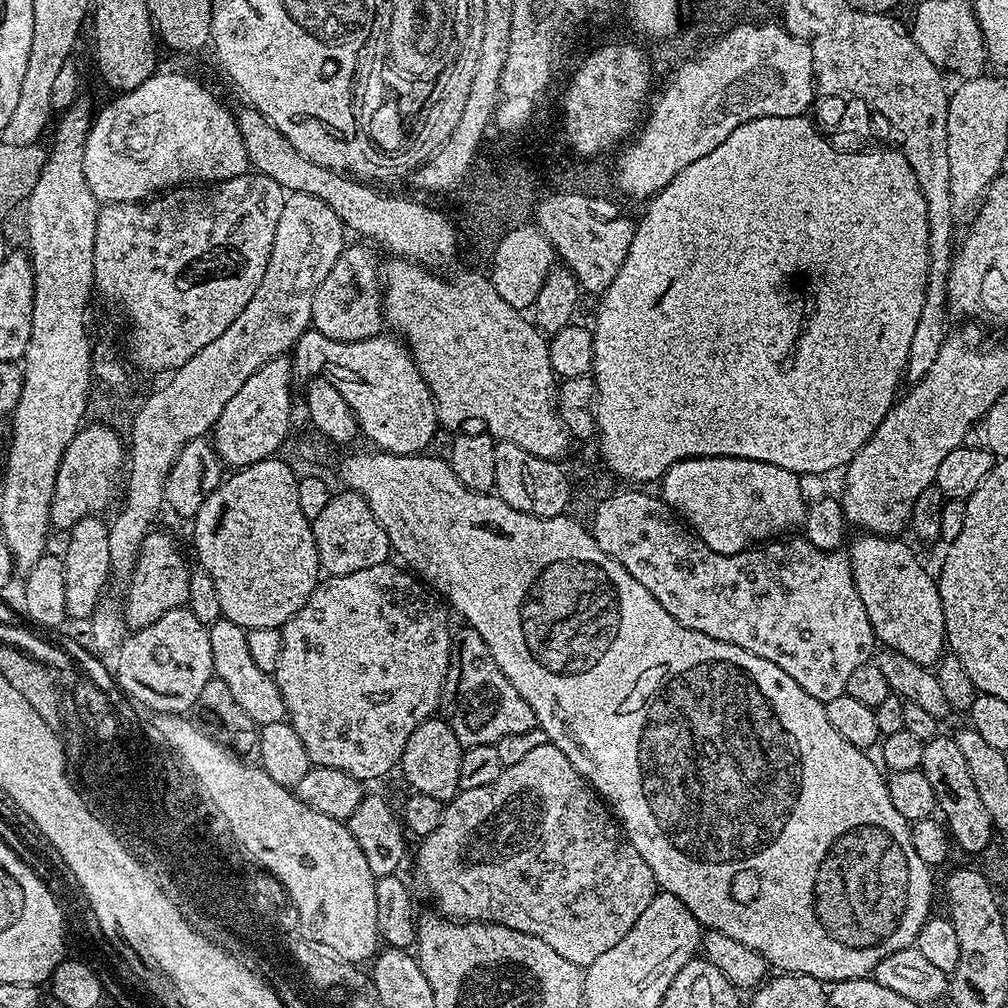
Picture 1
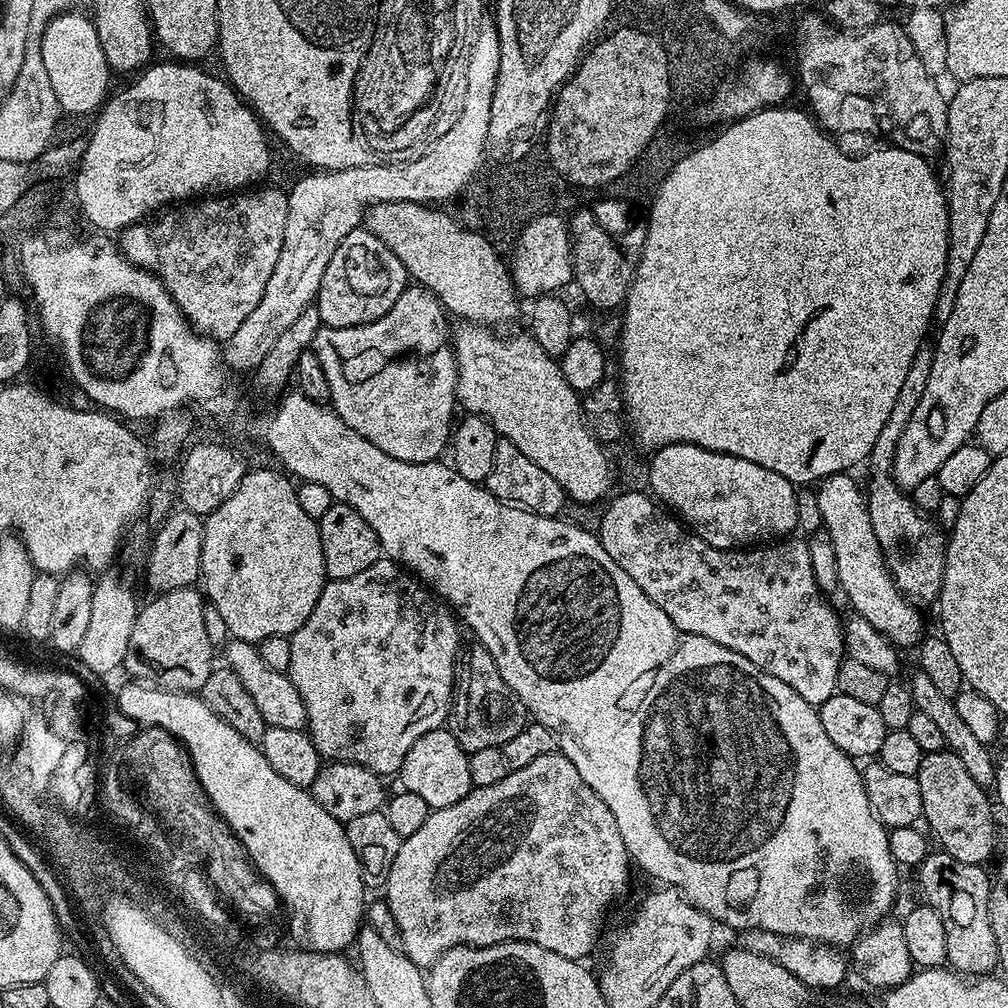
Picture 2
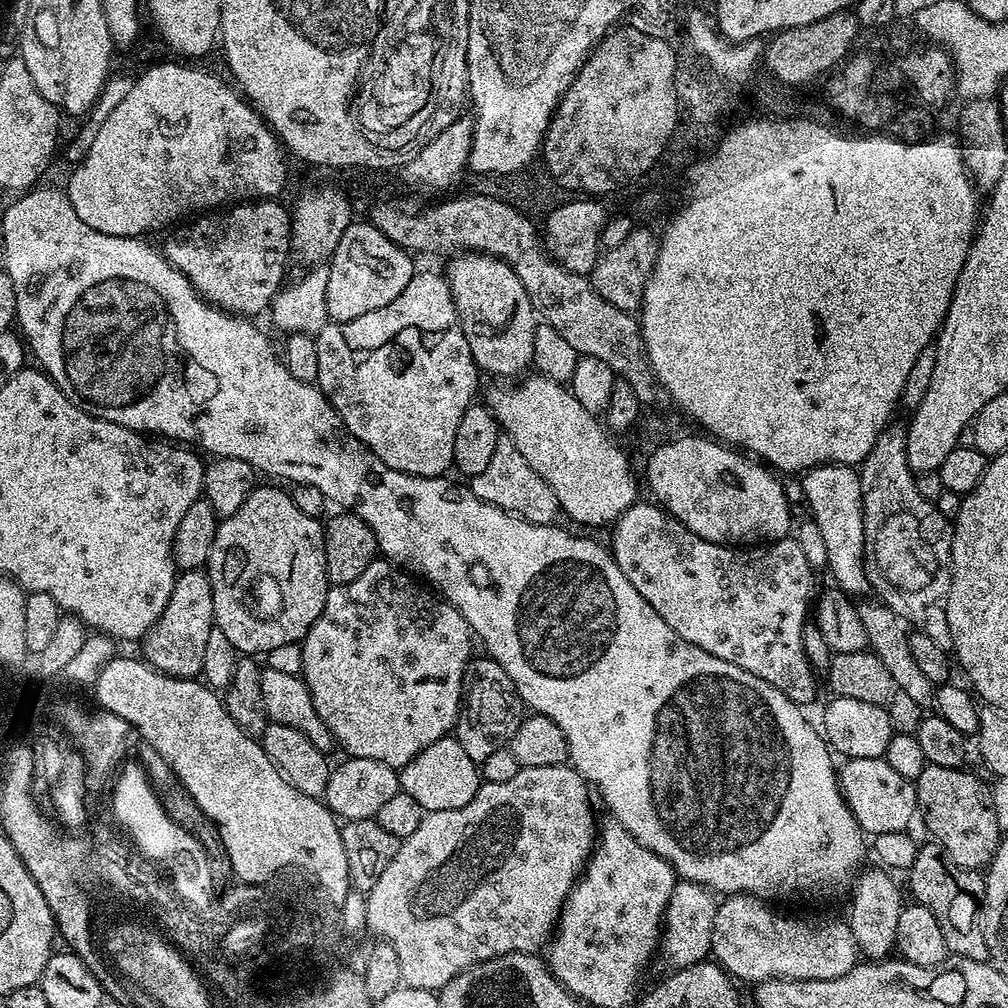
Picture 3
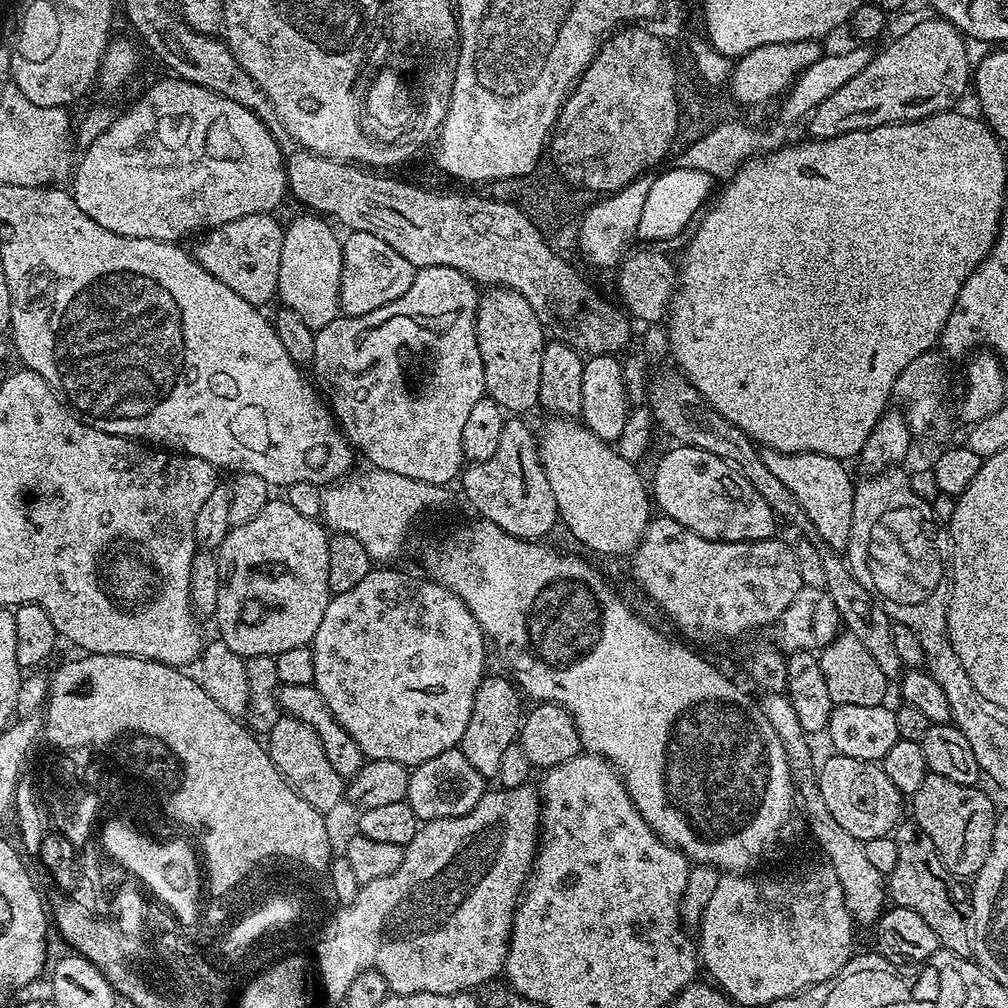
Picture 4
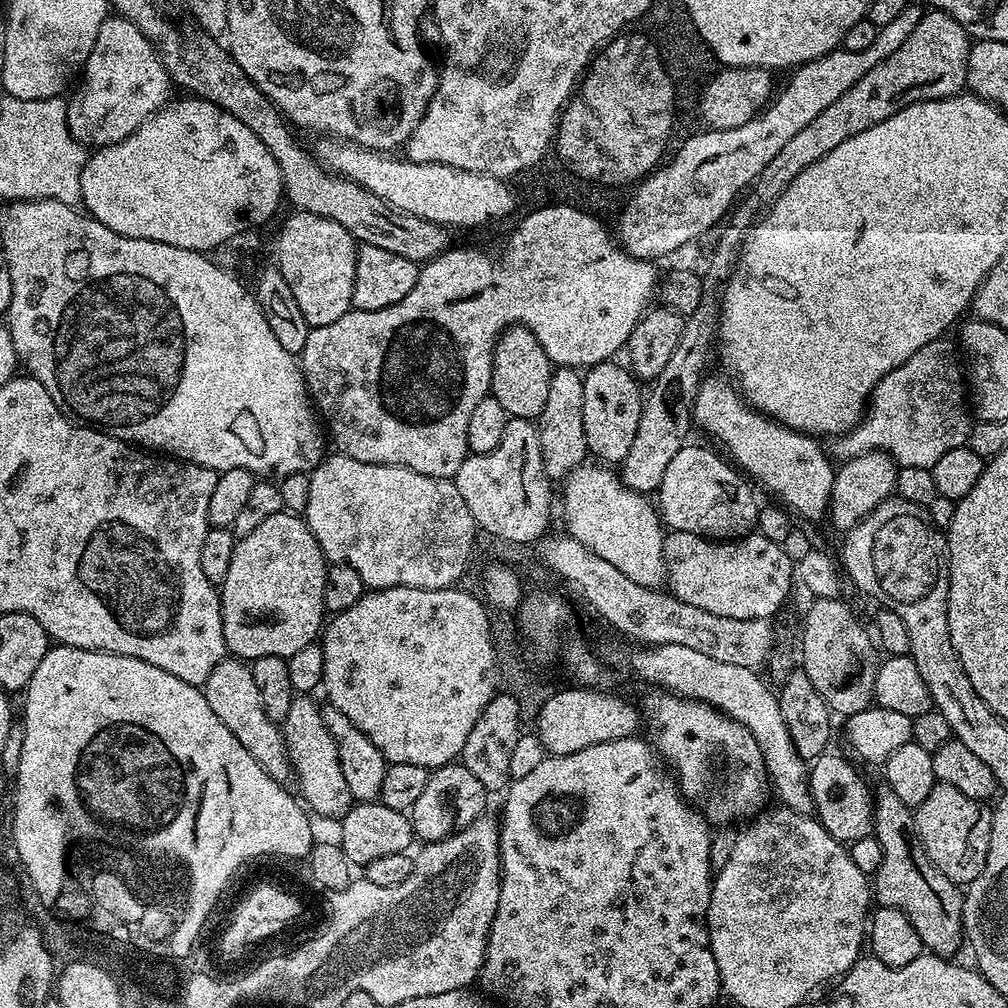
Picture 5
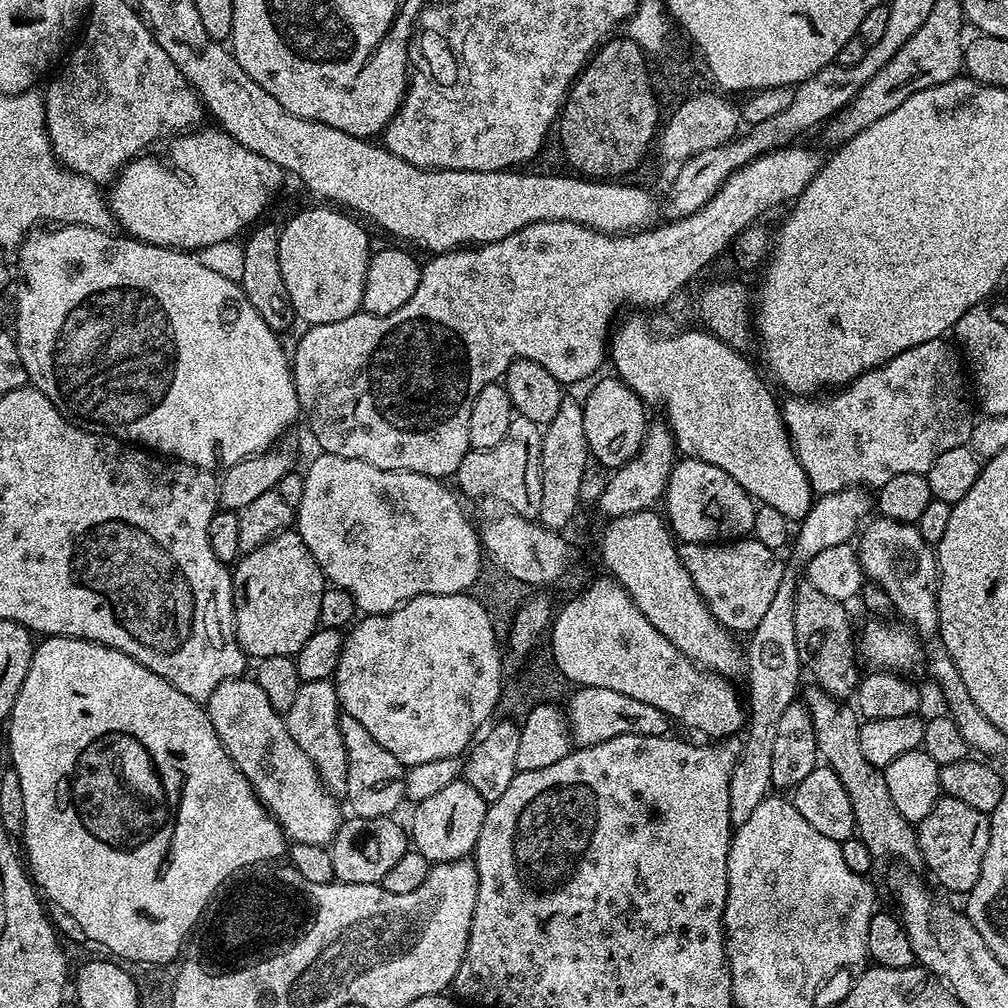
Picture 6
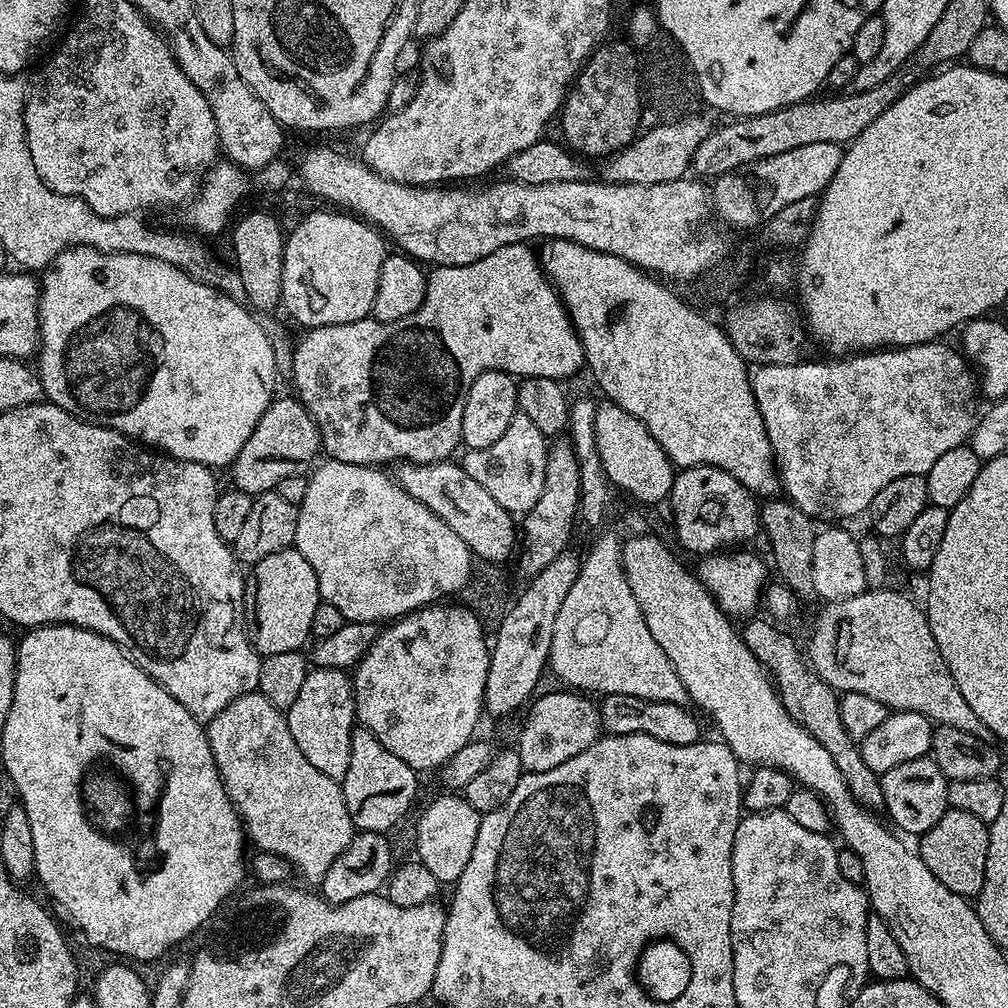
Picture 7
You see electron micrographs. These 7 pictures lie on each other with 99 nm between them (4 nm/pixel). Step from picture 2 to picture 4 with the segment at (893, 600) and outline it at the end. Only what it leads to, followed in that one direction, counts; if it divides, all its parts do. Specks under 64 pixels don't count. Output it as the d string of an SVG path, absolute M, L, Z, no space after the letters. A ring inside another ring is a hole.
M773 452L763 453L766 466L781 482L790 486L790 494L798 498L802 510L814 522L814 530L818 530L820 540L835 552L843 553L850 538L850 522L854 510L854 494L856 484L847 472L845 461L835 460L832 456L817 452Z

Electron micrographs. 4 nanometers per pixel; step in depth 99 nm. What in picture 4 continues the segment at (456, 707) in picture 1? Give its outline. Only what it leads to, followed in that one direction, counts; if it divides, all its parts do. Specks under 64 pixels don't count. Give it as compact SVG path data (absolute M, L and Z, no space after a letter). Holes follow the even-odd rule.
M485 675L484 681L474 694L474 710L470 710L470 726L466 726L466 734L462 734L458 745L460 752L466 754L466 762L470 762L470 766L474 766L474 770L478 770L478 774L482 774L485 778L498 777L498 766L502 762L506 746L517 743L520 734L522 696L517 685L507 675L504 676Z

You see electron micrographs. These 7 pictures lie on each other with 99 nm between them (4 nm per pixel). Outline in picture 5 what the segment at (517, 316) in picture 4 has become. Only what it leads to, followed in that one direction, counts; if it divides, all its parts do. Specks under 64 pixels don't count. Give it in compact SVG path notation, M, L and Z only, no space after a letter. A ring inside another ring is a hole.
M513 324L505 328L496 340L496 349L492 355L492 386L490 395L498 398L502 410L514 420L535 421L546 406L546 397L550 391L550 378L554 371L552 360L542 350L538 338L529 328Z

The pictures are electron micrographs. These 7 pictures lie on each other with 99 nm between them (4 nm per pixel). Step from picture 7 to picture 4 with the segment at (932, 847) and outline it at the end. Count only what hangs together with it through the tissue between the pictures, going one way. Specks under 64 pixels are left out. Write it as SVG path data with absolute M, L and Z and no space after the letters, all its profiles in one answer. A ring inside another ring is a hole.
M929 772L922 786L918 786L916 793L910 797L910 812L912 808L913 814L916 815L916 827L926 834L926 838L930 838L930 842L934 842L934 850L938 850L946 870L961 878L975 877L976 873L982 870L994 838L998 808L997 805L992 805L991 798L982 789L983 787L962 782L950 782L950 778L942 778L942 774Z

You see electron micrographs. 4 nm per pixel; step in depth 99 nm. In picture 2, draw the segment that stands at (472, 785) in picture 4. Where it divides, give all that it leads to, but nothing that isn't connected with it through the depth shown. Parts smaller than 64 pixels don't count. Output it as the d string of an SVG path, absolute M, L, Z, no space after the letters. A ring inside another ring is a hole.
M447 727L430 730L430 734L422 734L422 738L406 750L406 758L398 773L399 787L410 794L418 794L418 798L427 802L429 809L454 806L454 802L462 802L462 798L473 790L468 758L469 753L462 750L458 738L454 738Z

